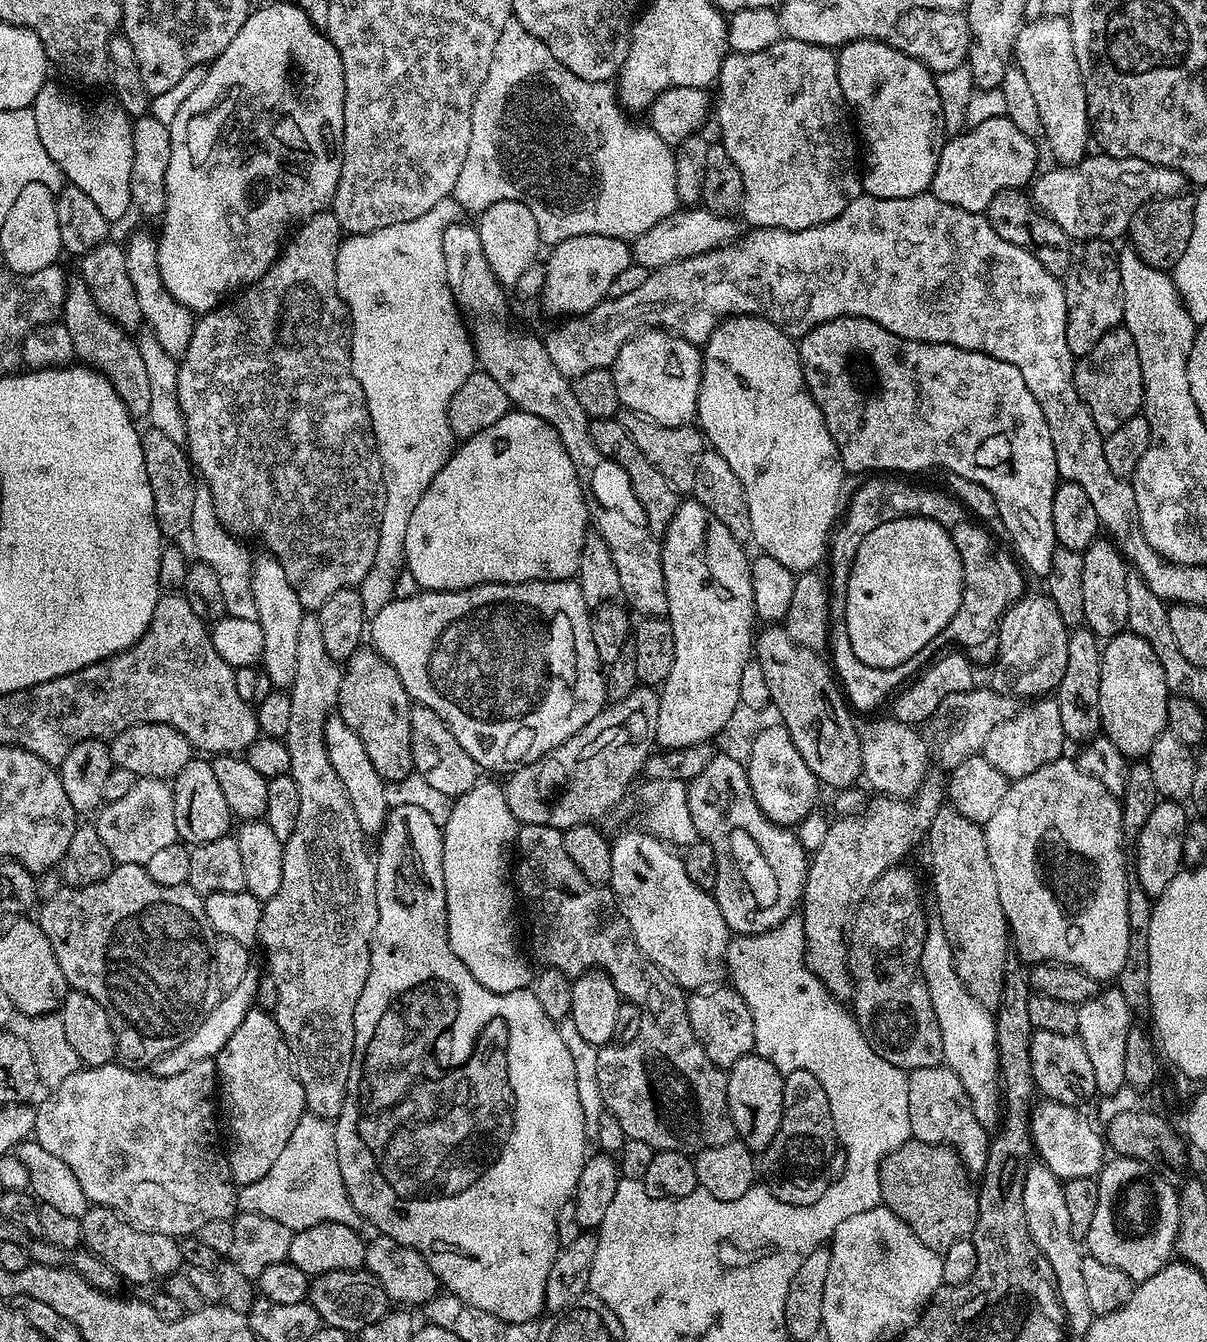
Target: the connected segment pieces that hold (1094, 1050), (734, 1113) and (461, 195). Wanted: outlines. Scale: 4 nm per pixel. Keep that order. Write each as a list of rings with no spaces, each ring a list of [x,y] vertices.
[[[1108,986],[1105,990],[1097,991],[1094,998],[1077,1007],[1077,1033],[1082,1046],[1086,1046],[1086,1055],[1094,1070],[1096,1091],[1100,1094],[1113,1094],[1125,1087],[1126,1078],[1126,1034],[1133,1027],[1134,1013],[1132,1008],[1122,998],[1120,989]]]
[[[758,1055],[743,1056],[734,1062],[734,1066],[727,1069],[728,1078],[728,1109],[732,1124],[736,1127],[736,1136],[754,1154],[762,1154],[774,1142],[774,1134],[778,1134],[782,1122],[782,1090],[784,1089],[785,1073],[774,1062]]]
[[[514,18],[510,19],[506,22],[506,26],[502,26],[502,34],[498,34],[498,43],[494,46],[494,58],[490,58],[490,70],[486,74],[486,82],[482,82],[482,86],[474,98],[472,125],[470,126],[470,150],[466,150],[466,162],[462,162],[462,170],[458,173],[458,182],[454,182],[453,197],[439,201],[426,214],[411,219],[409,222],[380,227],[366,235],[348,234],[341,239],[340,249],[336,255],[336,289],[344,300],[344,305],[348,308],[351,370],[367,398],[367,410],[371,416],[372,433],[375,434],[376,449],[379,451],[380,461],[383,462],[384,511],[382,512],[382,522],[379,528],[379,544],[375,551],[375,560],[370,568],[370,574],[366,574],[366,578],[358,585],[363,610],[367,617],[376,616],[378,611],[388,605],[394,597],[397,599],[410,598],[416,596],[420,591],[419,584],[414,576],[404,570],[407,527],[410,524],[415,507],[421,502],[422,494],[429,488],[430,482],[437,476],[438,470],[446,464],[454,451],[456,439],[450,430],[448,416],[450,400],[459,386],[462,386],[466,378],[476,368],[475,347],[471,342],[467,327],[462,326],[458,316],[458,306],[448,288],[445,258],[442,253],[442,234],[450,225],[457,223],[463,217],[461,216],[461,206],[468,212],[481,213],[485,212],[490,206],[494,206],[494,202],[502,202],[503,200],[517,200],[527,206],[530,214],[534,214],[534,222],[538,222],[538,234],[541,241],[548,246],[561,244],[566,238],[578,238],[586,234],[602,234],[603,236],[613,236],[626,241],[631,241],[635,237],[646,234],[646,230],[650,230],[650,226],[658,226],[658,222],[662,222],[662,218],[666,218],[670,213],[677,211],[680,204],[678,186],[674,178],[674,158],[676,154],[673,145],[662,142],[662,138],[658,138],[658,134],[652,127],[639,128],[638,125],[631,124],[628,119],[630,119],[629,113],[620,107],[617,89],[609,81],[586,82],[586,78],[572,76],[570,70],[566,70],[562,66],[562,62],[558,62],[558,58],[554,58],[554,54],[550,54],[546,50],[546,46],[542,46],[542,42],[538,42],[538,38],[534,38],[534,34],[530,34],[526,30],[526,26],[522,26],[522,22],[518,22]]]

